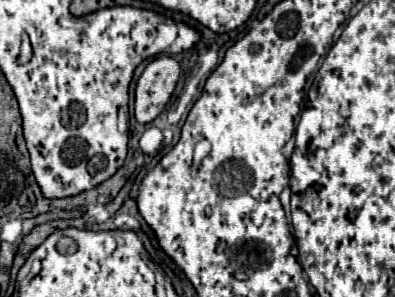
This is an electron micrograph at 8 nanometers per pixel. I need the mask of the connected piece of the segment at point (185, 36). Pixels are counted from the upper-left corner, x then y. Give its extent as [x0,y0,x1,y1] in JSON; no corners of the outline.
[167,29,201,55]

